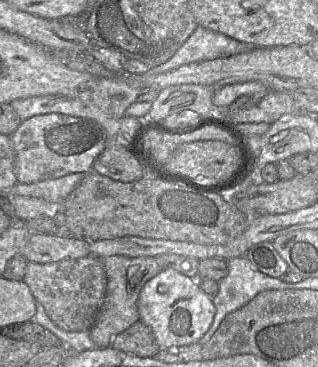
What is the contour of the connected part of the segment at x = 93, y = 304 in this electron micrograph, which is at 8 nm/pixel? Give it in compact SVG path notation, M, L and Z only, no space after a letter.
M93 255L65 259L53 263L27 262L23 282L29 287L36 301L39 301L52 322L64 331L89 331L95 322L106 294L107 277L100 258Z

